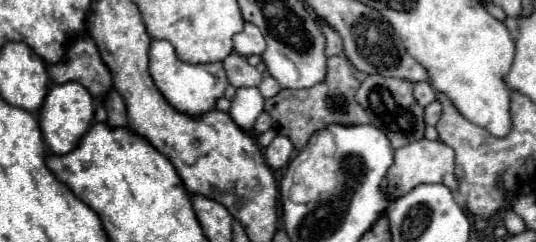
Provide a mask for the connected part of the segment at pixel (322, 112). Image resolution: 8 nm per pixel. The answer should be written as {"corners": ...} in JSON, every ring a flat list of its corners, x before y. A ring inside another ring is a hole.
{"corners":[[344,55,330,57,328,59,328,73,326,79,314,87,308,89,282,89,272,101,264,103,264,111,270,113,274,119,272,129,278,135,286,135,296,149,304,149,310,135,324,125,330,123,342,123,342,125,358,125,358,123,370,123,368,113,362,109,362,105,356,101,356,91,360,87,360,81,354,77,354,69,350,61]]}

